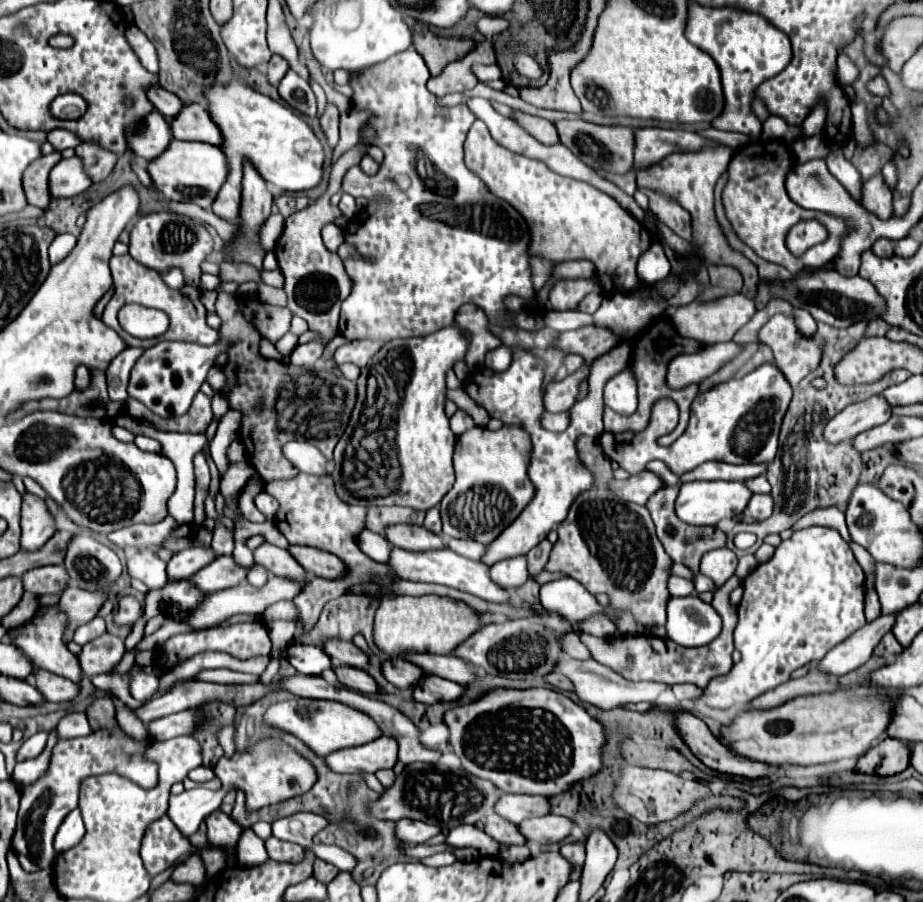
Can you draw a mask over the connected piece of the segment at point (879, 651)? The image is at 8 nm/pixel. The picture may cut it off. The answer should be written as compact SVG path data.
M887 633L883 639L881 639L881 643L875 647L875 655L877 657L881 657L881 655L885 655L885 653L891 653L891 655L899 655L903 651L903 647L897 643L897 639L895 639L895 635L893 633Z

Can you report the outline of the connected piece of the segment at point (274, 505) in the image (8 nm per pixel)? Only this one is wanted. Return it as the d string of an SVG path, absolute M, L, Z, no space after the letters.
M259 491L257 495L255 495L255 505L257 505L257 509L261 511L261 513L265 513L269 519L273 519L275 517L275 513L277 513L277 509L279 509L279 503L269 495L269 493L265 493L265 491Z

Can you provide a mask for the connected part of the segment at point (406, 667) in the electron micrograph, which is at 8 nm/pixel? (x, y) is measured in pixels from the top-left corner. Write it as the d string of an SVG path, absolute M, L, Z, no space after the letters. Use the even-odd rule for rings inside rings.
M391 657L383 661L381 673L397 689L411 689L423 677L423 671L417 665L411 665L409 661L399 659L399 657Z

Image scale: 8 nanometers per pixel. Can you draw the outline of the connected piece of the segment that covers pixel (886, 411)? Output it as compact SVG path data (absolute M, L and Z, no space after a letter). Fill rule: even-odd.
M873 395L837 413L825 427L825 439L829 443L841 443L847 439L855 439L861 431L881 425L889 417L891 417L891 405L885 401L883 395Z

